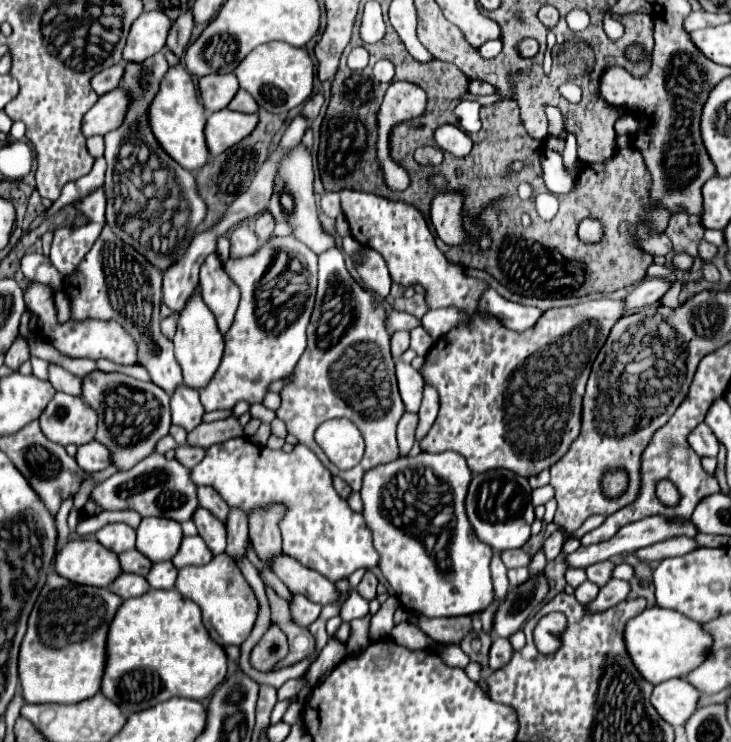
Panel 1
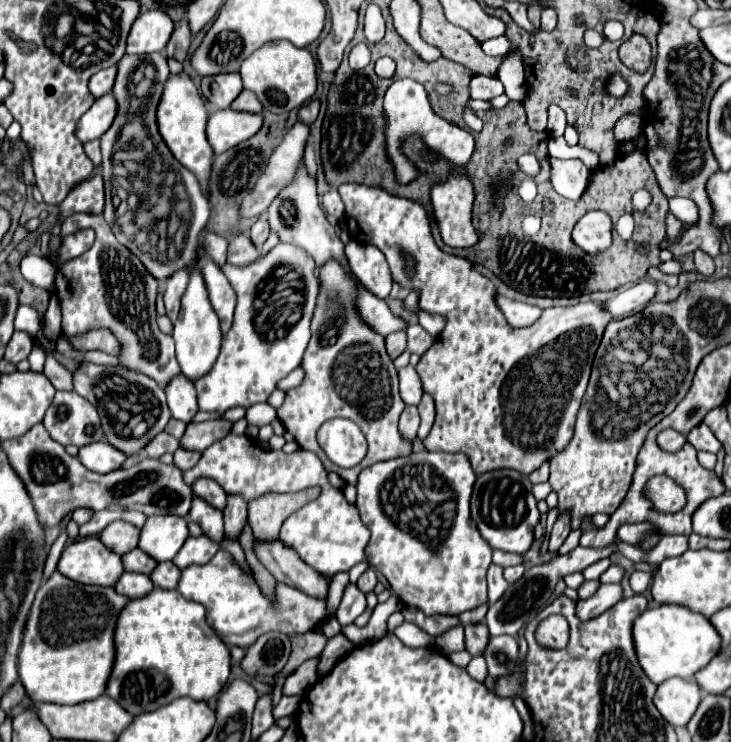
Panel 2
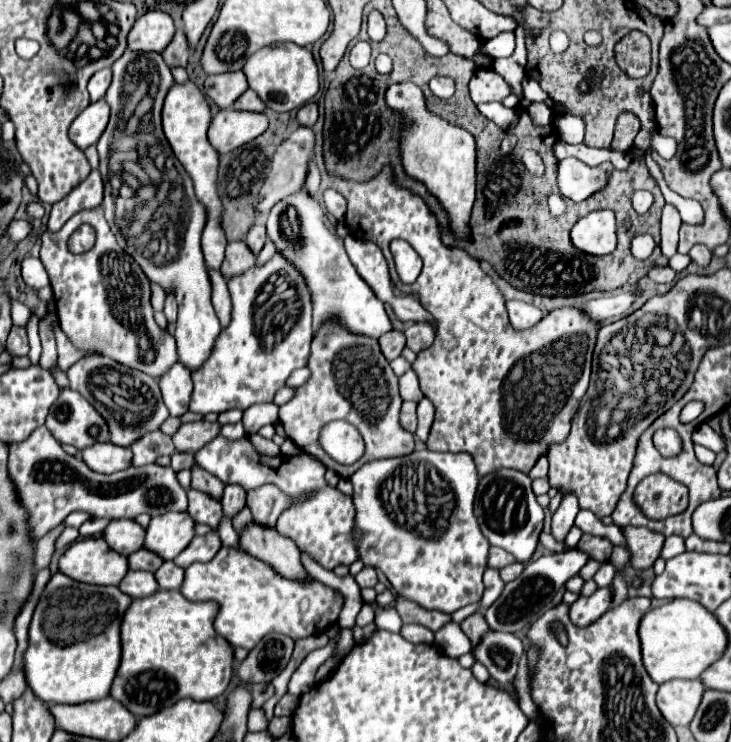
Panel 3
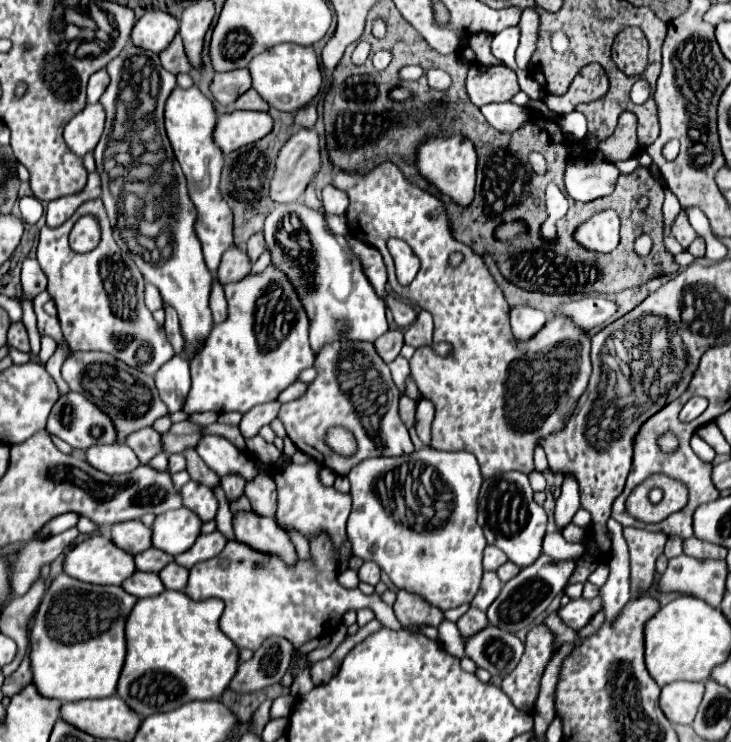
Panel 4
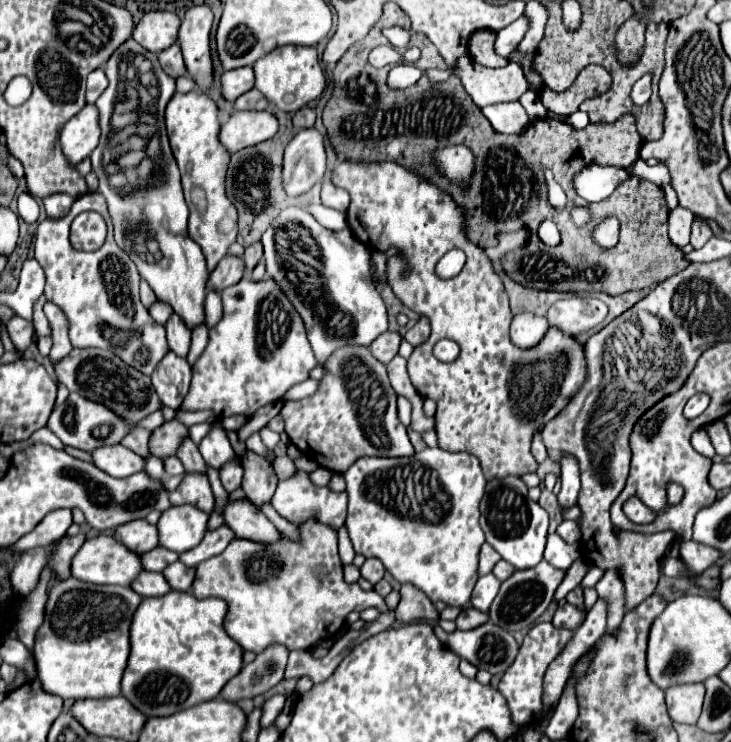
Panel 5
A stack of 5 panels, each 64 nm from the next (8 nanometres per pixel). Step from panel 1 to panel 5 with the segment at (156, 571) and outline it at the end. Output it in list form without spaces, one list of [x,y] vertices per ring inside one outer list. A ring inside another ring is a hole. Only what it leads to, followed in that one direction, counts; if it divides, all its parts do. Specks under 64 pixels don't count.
[[[182,562],[170,564],[162,574],[174,590],[190,590],[192,584],[194,584],[194,576],[196,576],[194,568],[188,568]]]

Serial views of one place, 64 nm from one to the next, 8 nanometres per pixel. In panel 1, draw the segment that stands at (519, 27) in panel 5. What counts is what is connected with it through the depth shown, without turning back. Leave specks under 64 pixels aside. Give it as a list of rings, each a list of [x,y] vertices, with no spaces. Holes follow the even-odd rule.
[[[488,40],[486,44],[480,46],[480,54],[482,54],[484,58],[494,58],[494,56],[498,56],[500,52],[502,52],[502,40]]]

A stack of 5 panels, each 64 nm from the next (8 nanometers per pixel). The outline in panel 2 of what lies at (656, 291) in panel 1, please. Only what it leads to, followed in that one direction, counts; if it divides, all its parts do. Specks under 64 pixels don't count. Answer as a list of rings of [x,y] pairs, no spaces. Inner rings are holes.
[[[640,280],[632,288],[618,292],[616,296],[608,298],[602,304],[612,314],[612,320],[620,320],[620,318],[626,318],[634,312],[640,312],[654,298],[654,294],[656,294],[654,282],[652,280]]]

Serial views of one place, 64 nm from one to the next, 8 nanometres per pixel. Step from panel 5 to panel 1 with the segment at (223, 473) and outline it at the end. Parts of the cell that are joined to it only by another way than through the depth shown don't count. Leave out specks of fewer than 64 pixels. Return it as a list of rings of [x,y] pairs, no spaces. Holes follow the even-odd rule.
[[[230,508],[226,518],[226,534],[228,534],[228,548],[226,552],[236,558],[246,554],[248,542],[248,518],[242,508]]]

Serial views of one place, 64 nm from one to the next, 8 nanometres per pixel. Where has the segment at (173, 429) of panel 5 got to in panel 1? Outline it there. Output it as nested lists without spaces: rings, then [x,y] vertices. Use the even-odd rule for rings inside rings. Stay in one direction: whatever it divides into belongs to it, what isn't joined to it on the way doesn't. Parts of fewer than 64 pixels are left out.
[[[226,418],[226,420],[216,420],[208,424],[198,424],[194,430],[188,432],[188,444],[198,446],[198,448],[210,448],[212,444],[220,444],[224,440],[244,436],[242,426],[238,424],[236,418]]]

